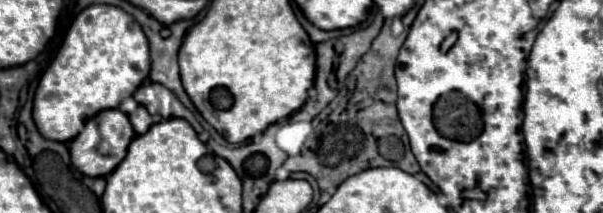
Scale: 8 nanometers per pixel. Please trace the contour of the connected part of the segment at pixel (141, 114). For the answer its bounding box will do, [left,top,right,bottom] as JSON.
[129,106,153,134]

